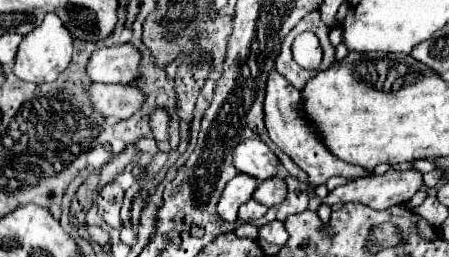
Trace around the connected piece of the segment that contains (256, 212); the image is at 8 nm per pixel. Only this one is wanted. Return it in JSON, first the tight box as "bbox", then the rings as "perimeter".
{"bbox":[238,200,268,222],"perimeter":[[[250,200],[250,202],[246,202],[246,204],[240,206],[240,210],[238,210],[238,218],[244,220],[244,222],[248,222],[248,220],[256,220],[256,218],[262,218],[262,216],[266,214],[266,210],[268,210],[266,206],[262,206],[262,204]]]}

